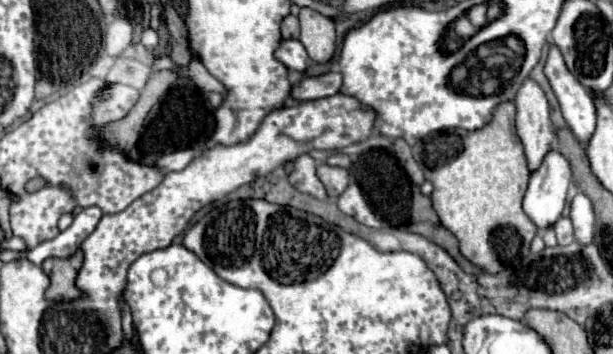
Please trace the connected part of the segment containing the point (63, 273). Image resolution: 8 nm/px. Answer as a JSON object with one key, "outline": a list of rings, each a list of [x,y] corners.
{"outline":[[[77,250],[73,258],[61,260],[61,258],[49,258],[43,262],[43,270],[51,278],[51,286],[47,288],[45,296],[55,302],[71,302],[83,296],[83,292],[75,286],[77,272],[83,262],[83,252]]]}

